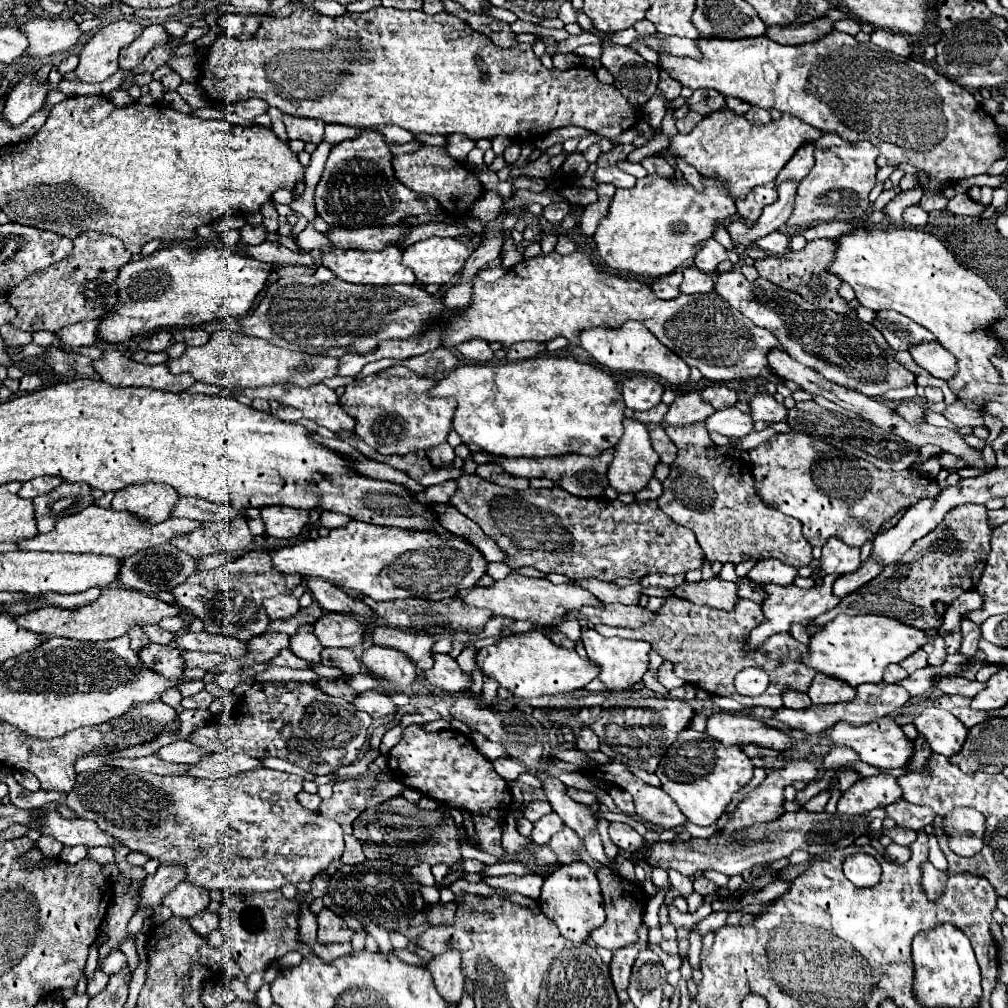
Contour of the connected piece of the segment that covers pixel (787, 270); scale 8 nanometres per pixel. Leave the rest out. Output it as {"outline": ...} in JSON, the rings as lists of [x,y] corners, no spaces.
{"outline":[[[812,240],[812,242],[808,242],[808,244],[806,244],[802,250],[798,250],[798,252],[786,250],[786,252],[782,252],[782,254],[758,258],[758,260],[754,262],[754,268],[760,272],[762,278],[766,278],[766,280],[770,280],[770,282],[774,282],[774,284],[780,284],[782,288],[788,288],[788,290],[792,290],[792,292],[798,292],[800,296],[808,298],[810,304],[816,304],[818,308],[834,310],[834,312],[838,312],[838,314],[848,314],[848,316],[856,318],[856,312],[850,310],[848,302],[838,296],[838,286],[840,286],[842,282],[828,272],[828,264],[832,262],[834,252],[836,252],[836,242],[834,242],[834,240]]]}

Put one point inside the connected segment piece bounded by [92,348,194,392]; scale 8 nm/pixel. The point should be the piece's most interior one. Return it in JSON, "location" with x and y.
{"location":[114,368]}

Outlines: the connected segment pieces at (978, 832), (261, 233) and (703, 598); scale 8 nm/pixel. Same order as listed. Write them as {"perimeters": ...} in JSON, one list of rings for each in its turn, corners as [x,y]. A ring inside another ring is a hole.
{"perimeters":[[[[954,808],[944,816],[944,832],[948,836],[948,846],[958,856],[974,856],[984,846],[984,815],[976,808]]],[[[246,224],[246,226],[242,228],[242,238],[240,238],[240,242],[250,244],[250,246],[256,246],[256,244],[262,244],[262,242],[266,240],[266,236],[268,236],[268,232],[266,232],[266,228],[264,228],[262,224],[260,224],[260,226]]],[[[718,576],[700,582],[684,582],[670,590],[676,598],[686,598],[694,604],[704,604],[720,610],[730,610],[738,602],[738,586],[734,582],[720,580]]]]}

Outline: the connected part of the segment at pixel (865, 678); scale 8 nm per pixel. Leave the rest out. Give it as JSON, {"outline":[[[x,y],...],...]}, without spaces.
{"outline":[[[840,614],[812,636],[810,652],[802,656],[802,660],[810,668],[846,680],[850,686],[856,688],[864,682],[882,682],[882,674],[888,664],[906,660],[910,654],[920,650],[928,642],[928,638],[930,636],[924,630],[916,630],[896,618],[876,614]]]}

